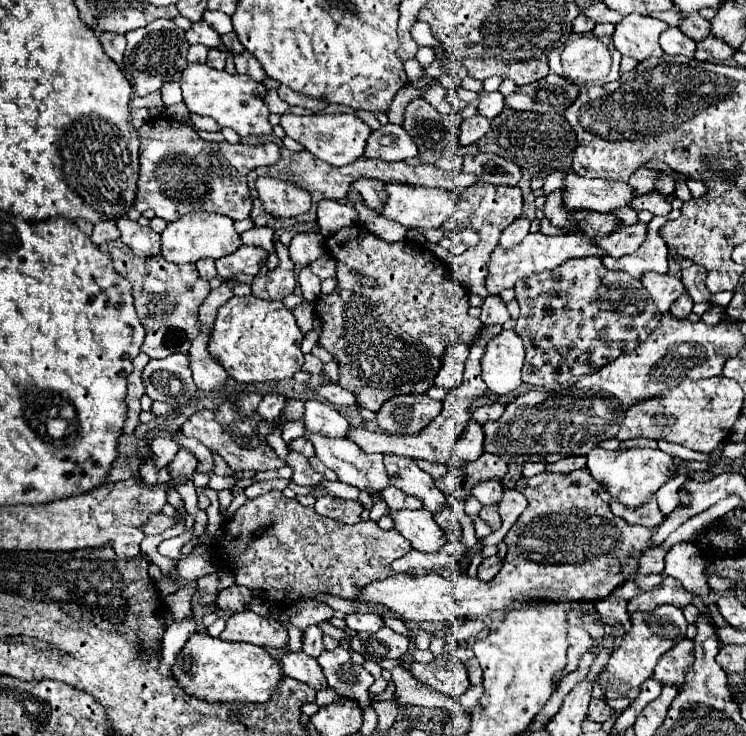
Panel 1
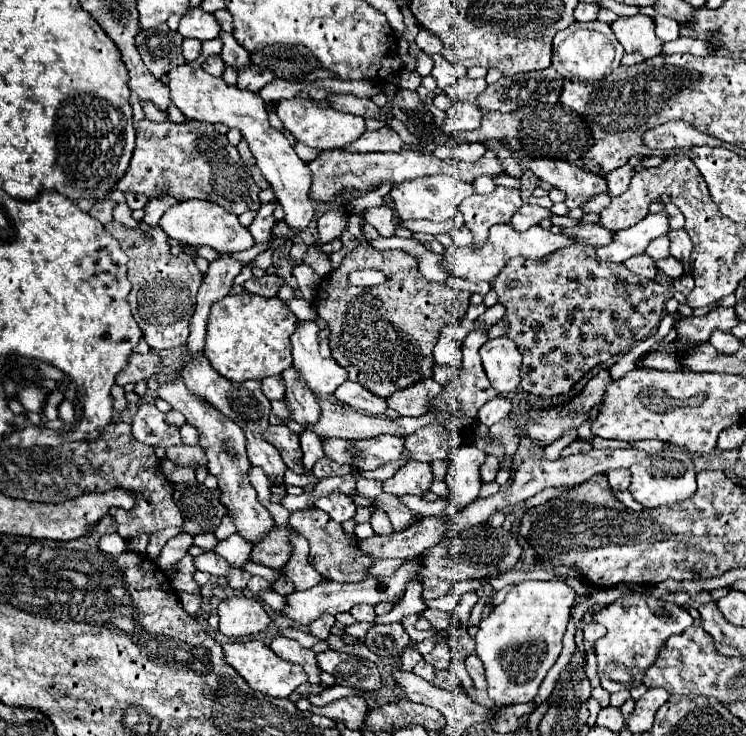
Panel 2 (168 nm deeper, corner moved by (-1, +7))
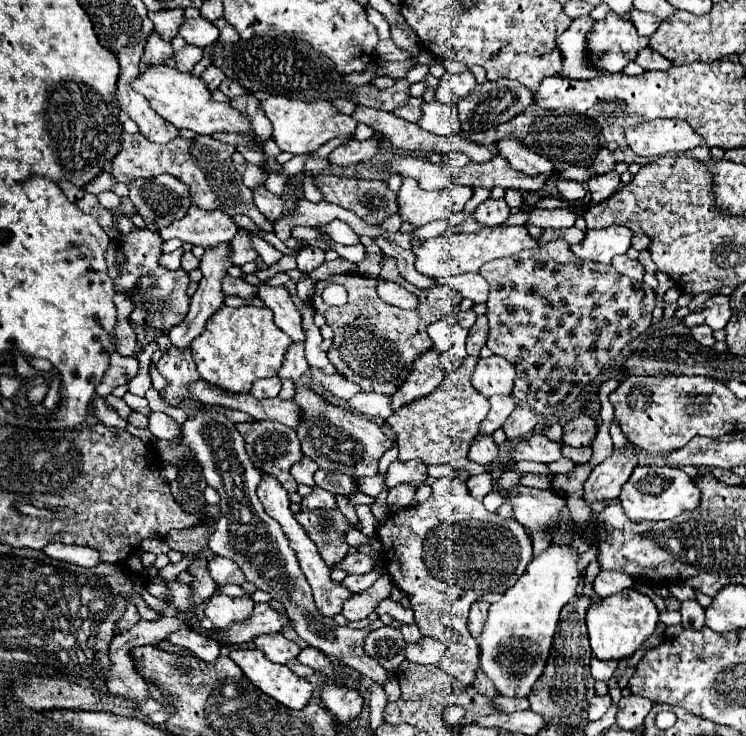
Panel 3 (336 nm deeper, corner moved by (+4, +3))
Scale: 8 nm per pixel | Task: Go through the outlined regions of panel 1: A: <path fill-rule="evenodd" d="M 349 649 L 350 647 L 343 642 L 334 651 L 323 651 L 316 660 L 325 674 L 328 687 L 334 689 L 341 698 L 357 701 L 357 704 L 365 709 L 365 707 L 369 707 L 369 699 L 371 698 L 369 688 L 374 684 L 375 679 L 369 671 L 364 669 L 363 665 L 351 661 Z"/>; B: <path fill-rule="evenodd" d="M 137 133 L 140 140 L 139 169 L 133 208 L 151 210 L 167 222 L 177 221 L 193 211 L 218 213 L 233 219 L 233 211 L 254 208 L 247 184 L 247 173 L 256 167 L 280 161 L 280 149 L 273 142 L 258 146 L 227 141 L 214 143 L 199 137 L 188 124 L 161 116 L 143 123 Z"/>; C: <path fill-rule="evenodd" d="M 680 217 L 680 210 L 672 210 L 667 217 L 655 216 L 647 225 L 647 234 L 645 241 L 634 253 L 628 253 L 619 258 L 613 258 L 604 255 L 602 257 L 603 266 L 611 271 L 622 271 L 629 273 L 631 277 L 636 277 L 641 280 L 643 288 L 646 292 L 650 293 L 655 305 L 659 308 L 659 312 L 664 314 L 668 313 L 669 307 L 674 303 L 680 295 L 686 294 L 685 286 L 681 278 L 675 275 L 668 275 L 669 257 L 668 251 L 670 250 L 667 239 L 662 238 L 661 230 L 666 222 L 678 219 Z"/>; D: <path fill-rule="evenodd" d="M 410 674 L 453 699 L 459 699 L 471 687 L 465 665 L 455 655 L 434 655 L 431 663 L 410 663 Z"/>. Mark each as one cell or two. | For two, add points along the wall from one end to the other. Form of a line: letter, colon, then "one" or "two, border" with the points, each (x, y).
A: one
B: one
C: two, border (666, 274), (646, 271), (641, 275), (641, 279)
D: one

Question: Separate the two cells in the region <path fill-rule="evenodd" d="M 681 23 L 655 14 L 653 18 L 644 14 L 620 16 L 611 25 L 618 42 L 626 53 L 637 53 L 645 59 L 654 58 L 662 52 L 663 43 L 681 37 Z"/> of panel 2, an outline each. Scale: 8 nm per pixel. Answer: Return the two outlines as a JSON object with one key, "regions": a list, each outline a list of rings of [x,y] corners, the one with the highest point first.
{"regions":[[[[641,13],[620,16],[612,23],[611,30],[626,53],[637,53],[650,59],[662,52],[663,42],[656,36],[654,19],[649,16]]],[[[657,13],[653,19],[655,23],[655,34],[663,43],[672,42],[681,37],[681,23]]]]}

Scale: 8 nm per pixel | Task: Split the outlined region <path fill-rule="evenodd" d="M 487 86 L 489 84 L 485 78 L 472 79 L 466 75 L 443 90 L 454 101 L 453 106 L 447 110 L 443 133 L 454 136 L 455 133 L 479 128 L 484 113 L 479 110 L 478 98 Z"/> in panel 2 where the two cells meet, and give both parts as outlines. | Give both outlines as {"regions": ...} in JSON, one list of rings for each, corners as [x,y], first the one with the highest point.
{"regions":[[[[466,75],[466,77],[458,79],[455,84],[443,91],[452,101],[470,102],[470,104],[479,107],[478,98],[483,90],[486,90],[487,86],[489,84],[485,78],[472,79]]],[[[454,101],[452,107],[447,110],[446,120],[442,127],[446,135],[464,133],[479,128],[482,123],[484,113],[479,107],[470,102]]]]}

